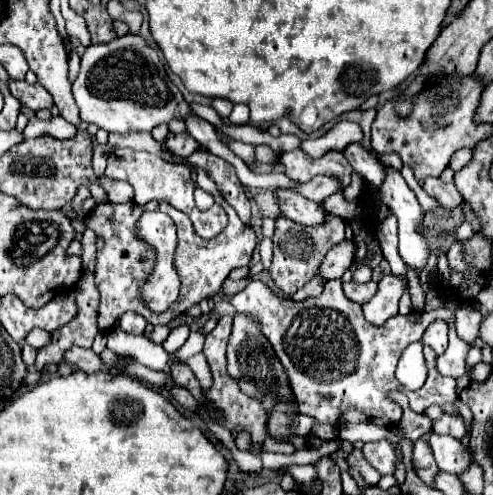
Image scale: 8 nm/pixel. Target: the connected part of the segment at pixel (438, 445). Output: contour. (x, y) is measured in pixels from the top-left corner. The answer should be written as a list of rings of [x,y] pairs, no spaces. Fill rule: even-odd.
[[[431,434],[429,444],[433,448],[433,456],[437,460],[437,466],[443,472],[451,474],[463,474],[475,460],[471,458],[471,448],[465,446],[459,438],[449,438],[441,434]]]

